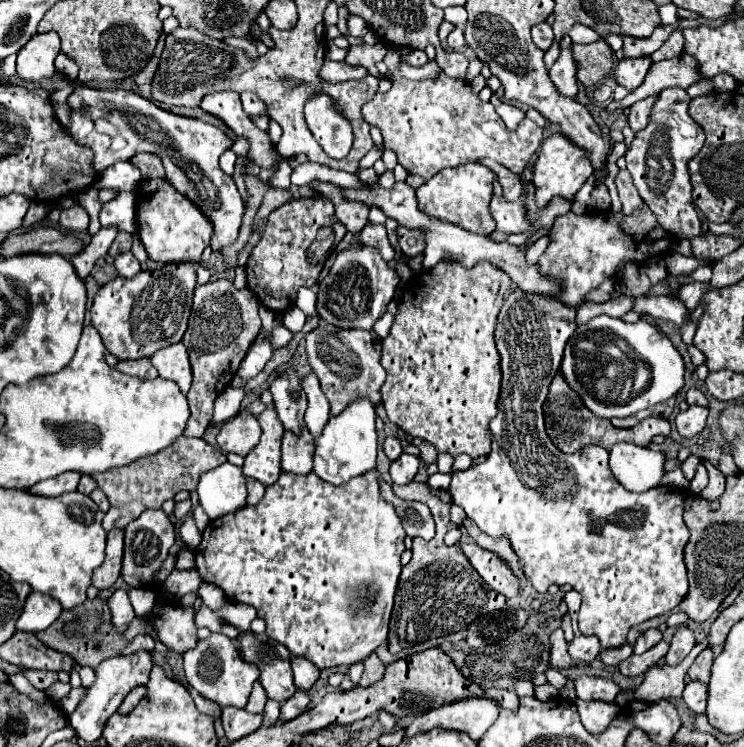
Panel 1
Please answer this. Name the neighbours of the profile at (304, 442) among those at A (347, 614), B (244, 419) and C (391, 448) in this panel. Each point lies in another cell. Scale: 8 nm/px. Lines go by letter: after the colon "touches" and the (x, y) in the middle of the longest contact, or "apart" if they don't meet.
A: touches (296, 473)
B: apart
C: apart

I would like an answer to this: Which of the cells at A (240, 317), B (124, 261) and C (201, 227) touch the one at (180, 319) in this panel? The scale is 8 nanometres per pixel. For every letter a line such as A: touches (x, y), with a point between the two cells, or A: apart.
A: touches (190, 313)
B: touches (130, 278)
C: touches (181, 262)

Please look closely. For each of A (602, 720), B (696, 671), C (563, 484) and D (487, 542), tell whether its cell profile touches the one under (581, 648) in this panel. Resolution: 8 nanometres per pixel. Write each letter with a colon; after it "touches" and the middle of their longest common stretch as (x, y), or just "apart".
A: apart
B: apart
C: touches (595, 636)
D: apart

